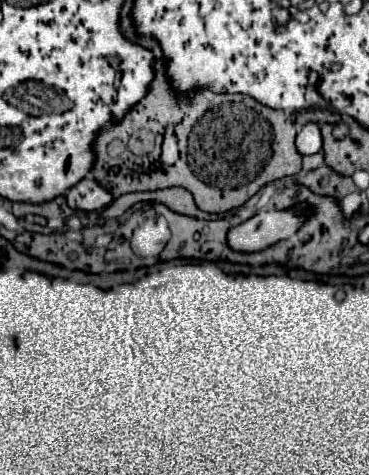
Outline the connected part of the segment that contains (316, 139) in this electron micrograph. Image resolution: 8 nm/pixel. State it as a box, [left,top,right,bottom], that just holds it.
[296,122,322,154]

